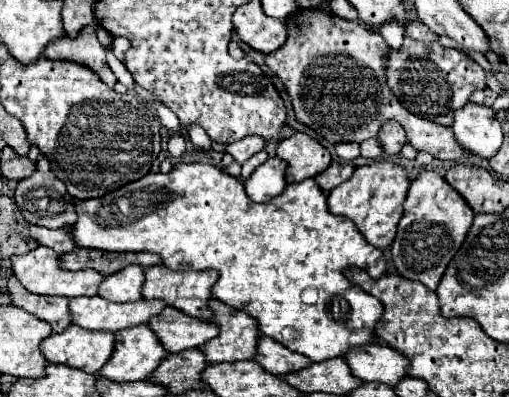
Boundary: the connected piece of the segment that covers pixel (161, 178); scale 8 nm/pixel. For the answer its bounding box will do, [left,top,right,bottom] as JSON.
[74,163,388,363]

